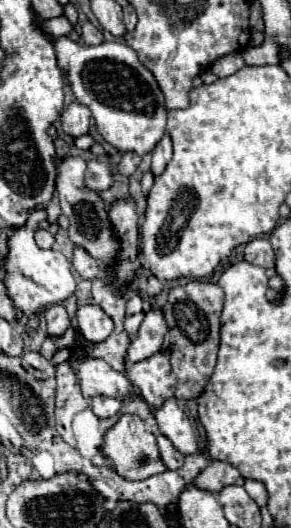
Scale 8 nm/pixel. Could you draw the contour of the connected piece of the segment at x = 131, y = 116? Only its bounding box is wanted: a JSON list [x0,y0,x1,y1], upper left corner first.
[54,37,166,155]

